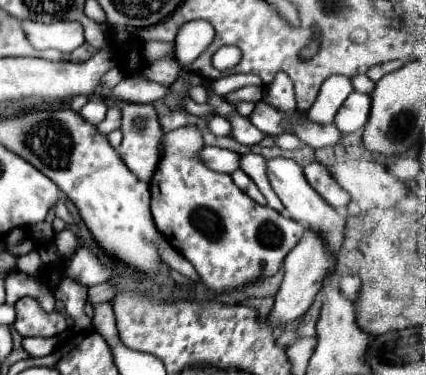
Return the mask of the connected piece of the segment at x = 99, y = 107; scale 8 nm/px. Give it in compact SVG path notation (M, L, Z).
M89 99L81 109L81 117L93 125L99 125L105 119L105 113L107 113L107 105L97 99Z

